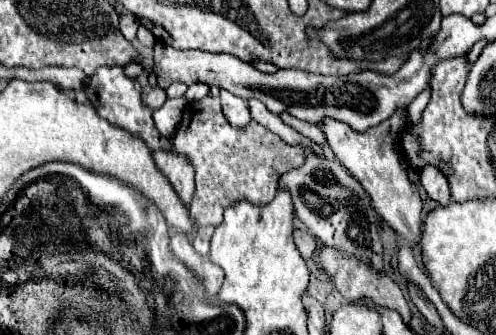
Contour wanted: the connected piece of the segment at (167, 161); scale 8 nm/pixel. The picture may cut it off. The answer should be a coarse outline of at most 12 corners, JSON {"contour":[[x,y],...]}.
{"contour":[[156,151],[180,201],[188,207],[194,195],[192,165],[176,151]]}

